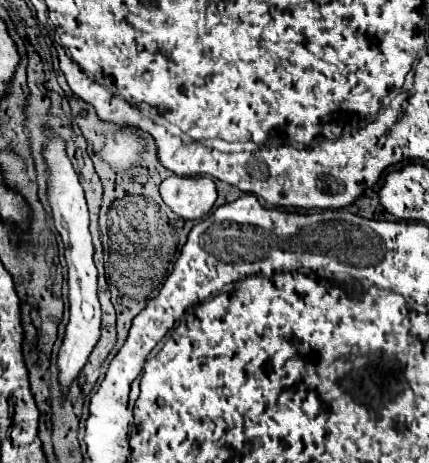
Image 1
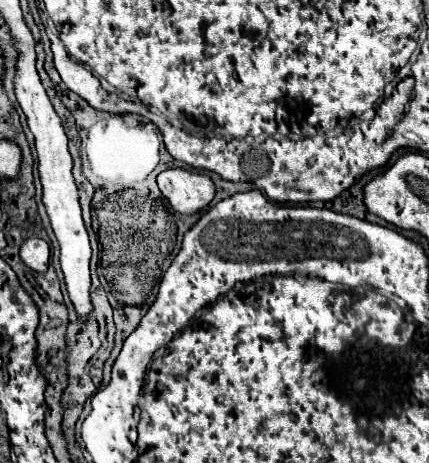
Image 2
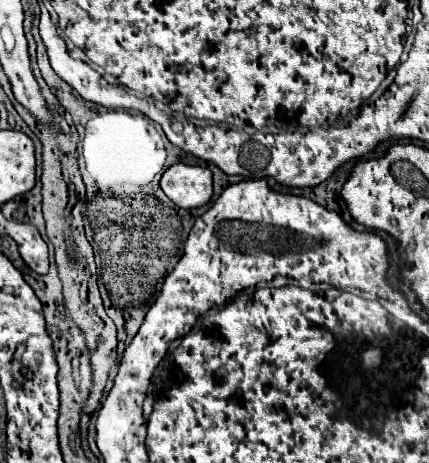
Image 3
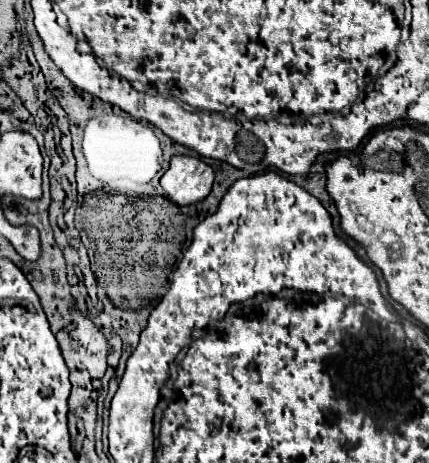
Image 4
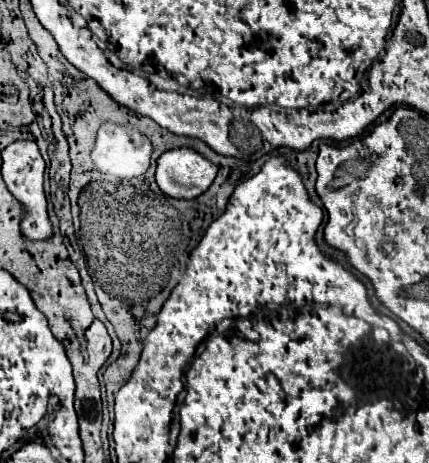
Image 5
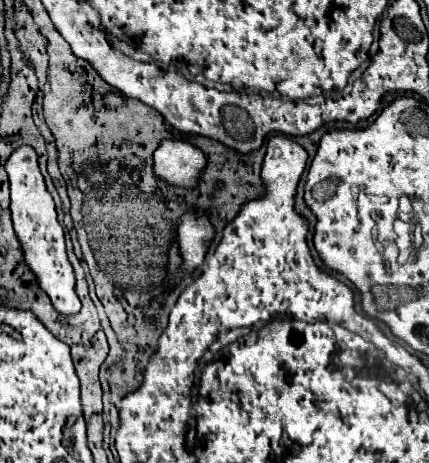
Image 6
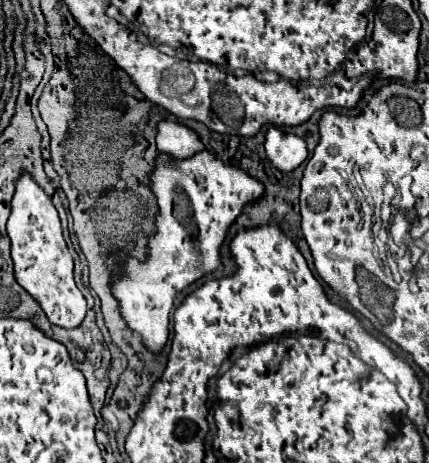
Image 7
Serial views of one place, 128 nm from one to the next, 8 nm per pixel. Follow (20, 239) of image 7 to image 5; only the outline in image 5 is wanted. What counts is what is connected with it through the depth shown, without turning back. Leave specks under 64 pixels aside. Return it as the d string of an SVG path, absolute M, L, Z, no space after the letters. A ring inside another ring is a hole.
M18 140L16 144L10 144L4 152L2 152L2 176L4 182L10 190L10 194L22 204L24 208L24 218L20 222L22 234L28 240L50 240L54 236L52 230L52 222L48 218L48 202L44 193L44 160L38 152L36 142L30 140Z

